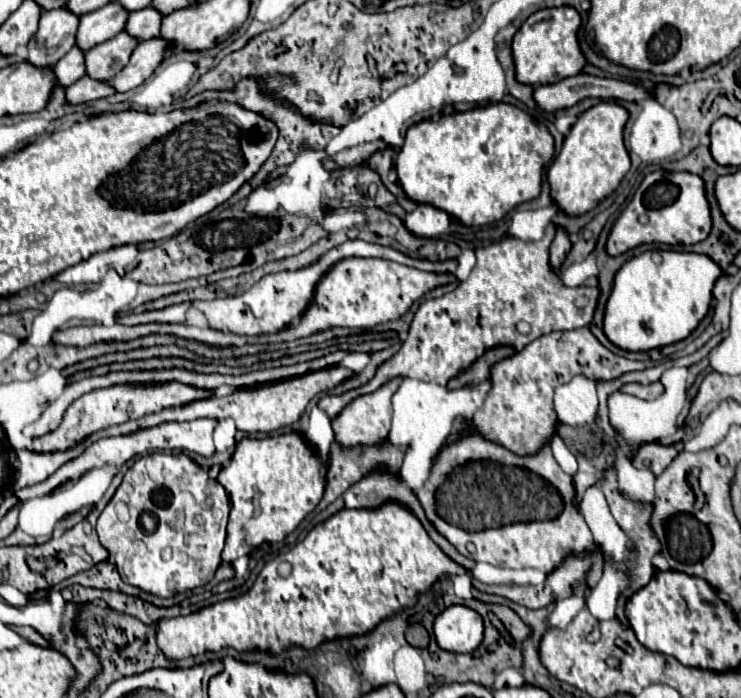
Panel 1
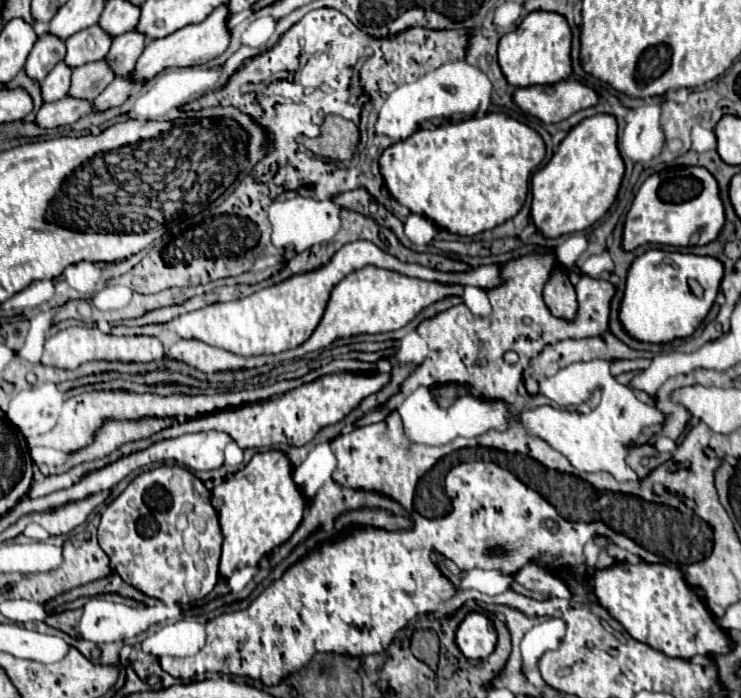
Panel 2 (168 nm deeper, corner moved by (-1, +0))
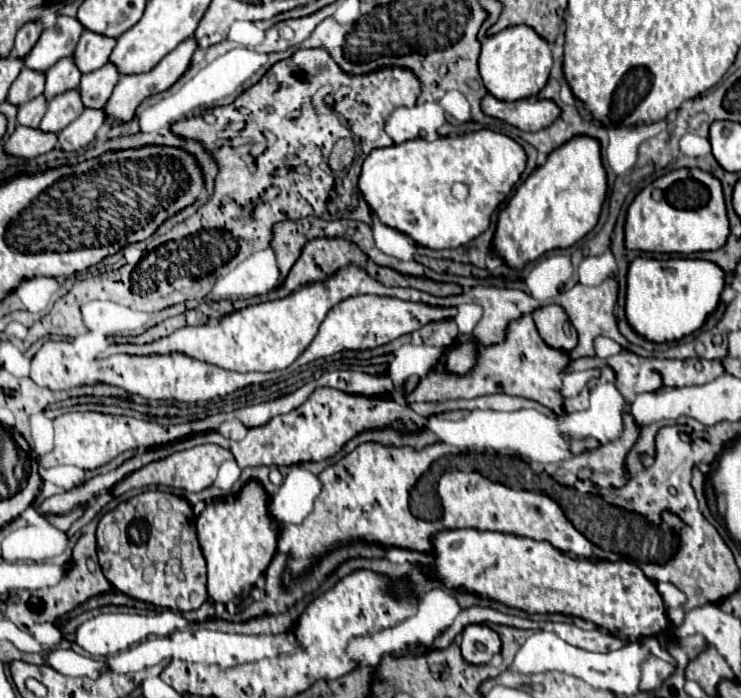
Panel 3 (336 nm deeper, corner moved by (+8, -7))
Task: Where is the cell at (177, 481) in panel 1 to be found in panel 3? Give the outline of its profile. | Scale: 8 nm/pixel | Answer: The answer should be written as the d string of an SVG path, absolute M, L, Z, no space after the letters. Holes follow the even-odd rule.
M146 490L120 502L112 512L100 518L96 546L104 576L118 592L130 598L170 608L172 612L196 610L208 600L206 560L198 544L192 506L184 496L164 490ZM174 556L184 564L184 580L180 580L178 586L170 584L164 574L166 560Z

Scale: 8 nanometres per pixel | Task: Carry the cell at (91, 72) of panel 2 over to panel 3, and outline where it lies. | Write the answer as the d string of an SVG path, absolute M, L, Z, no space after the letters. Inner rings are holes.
M78 88L66 90L50 100L48 112L40 122L40 130L60 132L64 130L64 126L68 126L68 122L76 120L82 112L84 112L84 104L80 98L80 90Z

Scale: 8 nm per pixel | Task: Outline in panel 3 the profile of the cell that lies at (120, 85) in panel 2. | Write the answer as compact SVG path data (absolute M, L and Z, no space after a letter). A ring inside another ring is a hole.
M86 108L74 122L70 122L60 134L58 134L58 148L66 152L74 152L90 144L106 120L104 108Z

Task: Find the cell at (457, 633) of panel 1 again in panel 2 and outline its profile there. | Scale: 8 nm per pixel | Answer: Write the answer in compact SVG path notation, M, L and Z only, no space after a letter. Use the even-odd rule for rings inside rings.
M469 613L459 625L455 641L465 657L485 659L497 645L497 631L493 621L481 613Z

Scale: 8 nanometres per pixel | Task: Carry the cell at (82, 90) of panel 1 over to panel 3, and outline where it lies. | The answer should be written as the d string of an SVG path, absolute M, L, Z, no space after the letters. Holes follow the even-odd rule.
M18 126L14 134L6 140L6 152L22 156L22 158L34 158L38 154L52 150L56 142L58 142L56 132L44 132L40 128Z

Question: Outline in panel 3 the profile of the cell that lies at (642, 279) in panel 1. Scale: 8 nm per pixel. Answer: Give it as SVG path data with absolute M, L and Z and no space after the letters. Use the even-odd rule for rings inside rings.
M636 258L626 276L626 320L650 342L674 342L698 330L718 306L724 272L708 260Z

